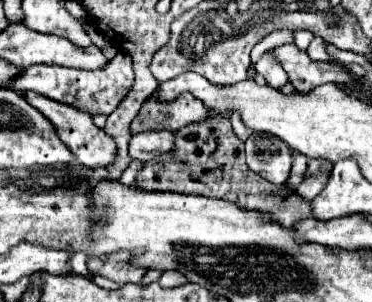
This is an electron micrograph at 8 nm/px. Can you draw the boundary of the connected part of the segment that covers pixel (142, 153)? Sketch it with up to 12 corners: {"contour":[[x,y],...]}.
{"contour":[[170,130],[140,132],[130,138],[128,154],[152,160],[174,150]]}

